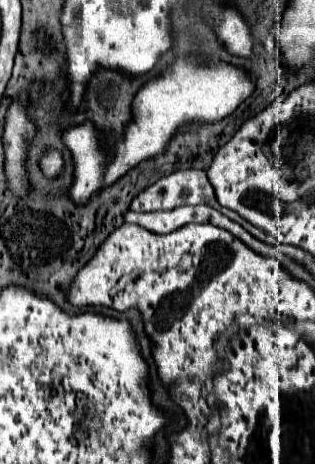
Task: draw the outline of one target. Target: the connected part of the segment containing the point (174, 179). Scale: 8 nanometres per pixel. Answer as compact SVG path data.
M177 170L169 176L159 178L155 184L151 184L143 192L139 192L131 200L129 210L151 212L151 210L171 210L171 208L185 206L185 204L199 204L199 200L207 200L207 196L211 196L211 192L213 192L213 188L209 184L209 178L207 178L205 170Z

